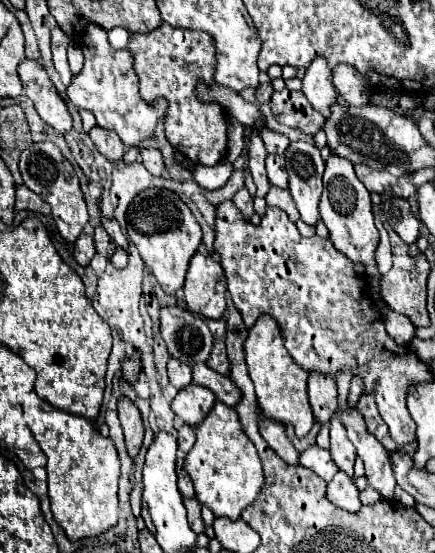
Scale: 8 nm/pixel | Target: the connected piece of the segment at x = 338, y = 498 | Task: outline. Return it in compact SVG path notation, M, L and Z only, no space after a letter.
M337 472L333 476L333 480L327 484L327 500L333 506L343 508L347 512L357 512L361 508L359 490L353 484L353 480L343 472Z

